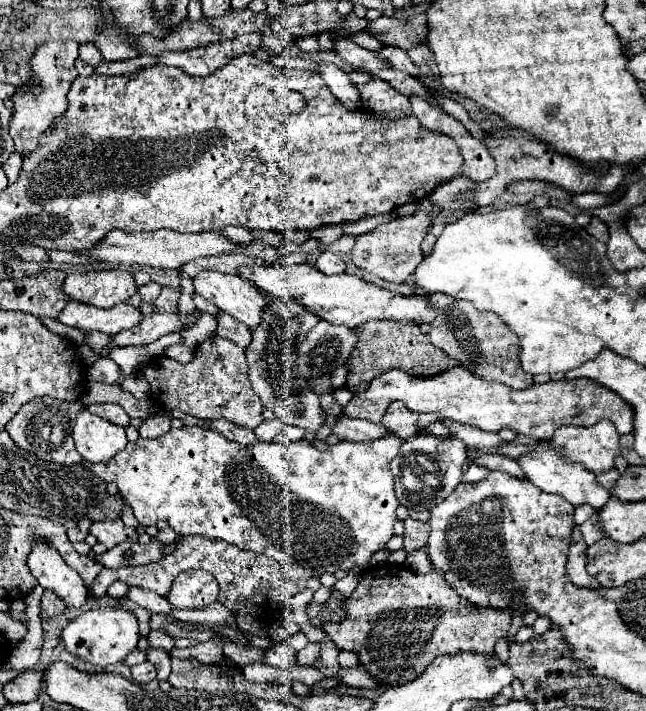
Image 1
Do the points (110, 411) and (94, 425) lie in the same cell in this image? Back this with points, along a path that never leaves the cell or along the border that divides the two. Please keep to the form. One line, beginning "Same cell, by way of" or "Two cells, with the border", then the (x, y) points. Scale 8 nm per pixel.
Two cells, with the border (86, 406), (91, 413), (97, 414), (99, 417), (125, 428)

